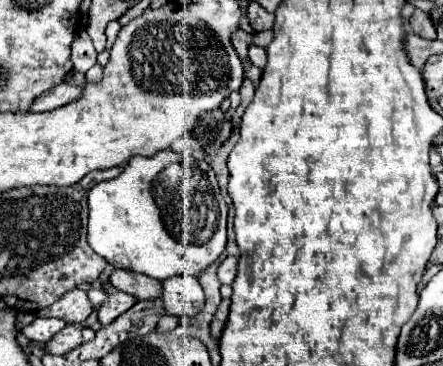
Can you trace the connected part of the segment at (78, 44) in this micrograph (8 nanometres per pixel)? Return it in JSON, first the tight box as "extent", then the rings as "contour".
{"extent":[72,29,96,73],"contour":[[[84,29],[78,31],[72,41],[72,63],[74,63],[74,69],[80,73],[86,73],[96,63],[96,51],[94,51],[92,39]]]}

